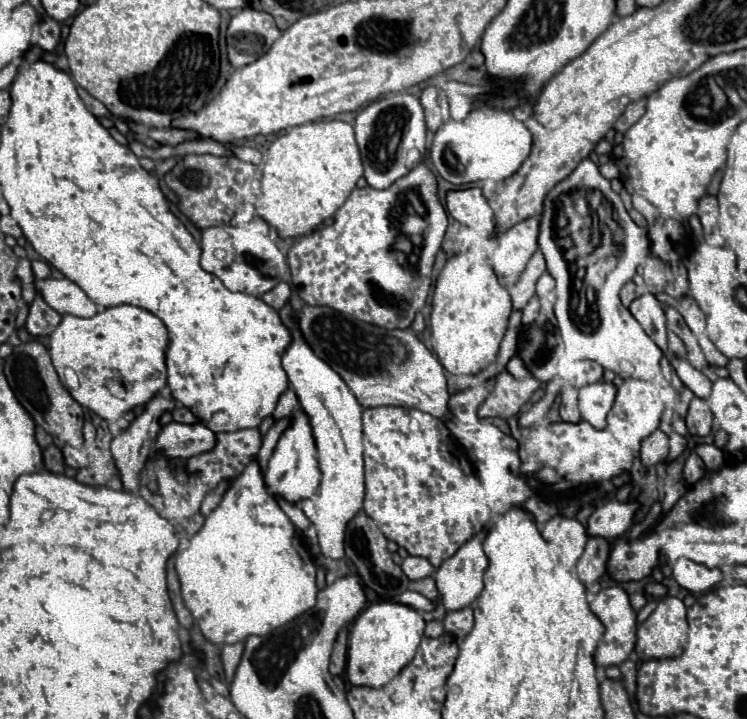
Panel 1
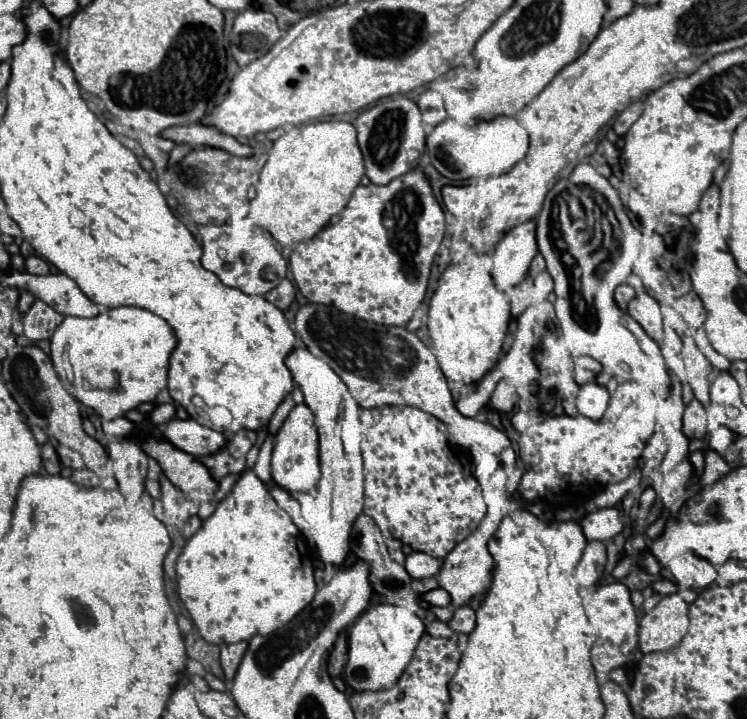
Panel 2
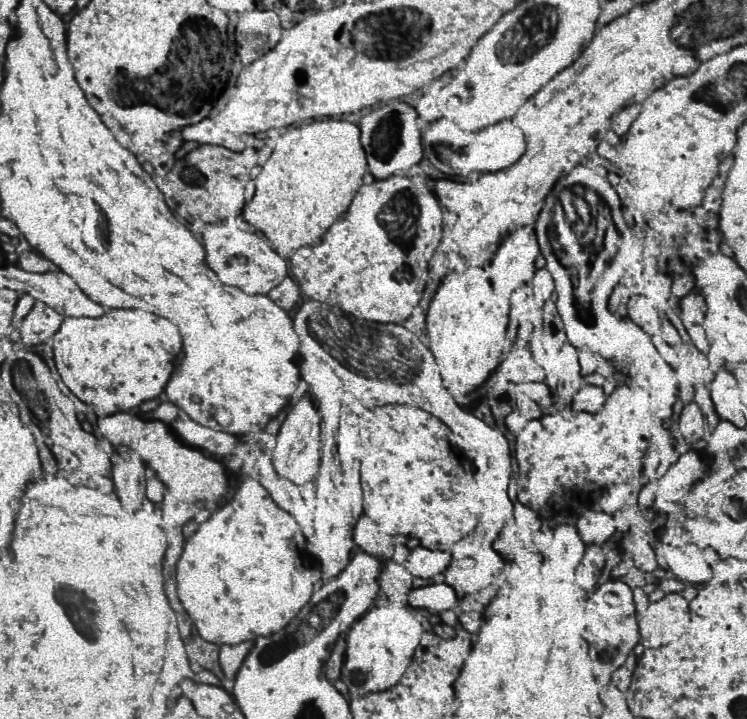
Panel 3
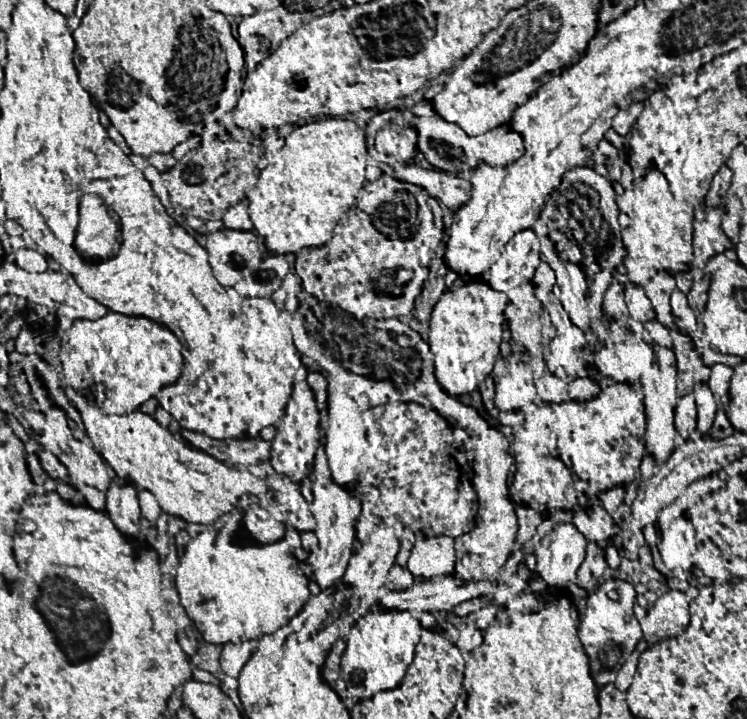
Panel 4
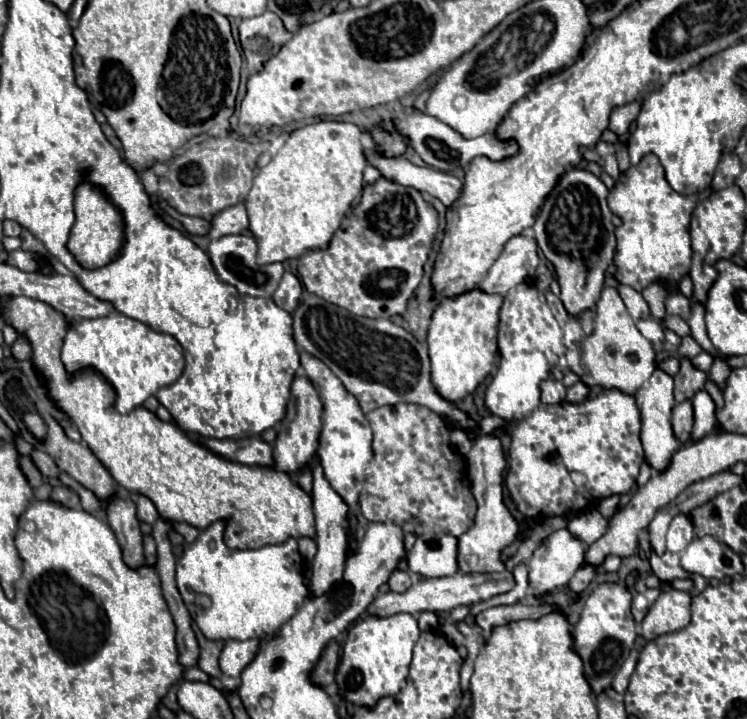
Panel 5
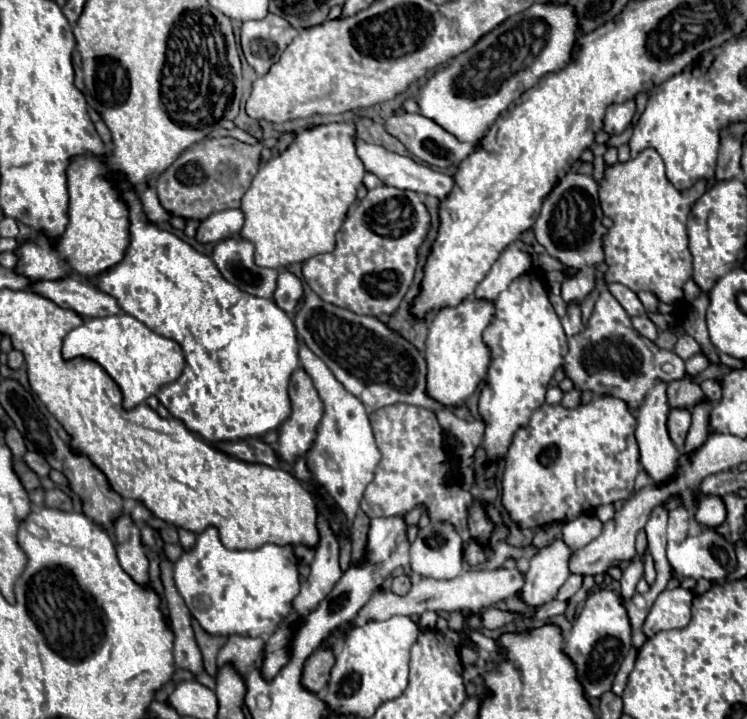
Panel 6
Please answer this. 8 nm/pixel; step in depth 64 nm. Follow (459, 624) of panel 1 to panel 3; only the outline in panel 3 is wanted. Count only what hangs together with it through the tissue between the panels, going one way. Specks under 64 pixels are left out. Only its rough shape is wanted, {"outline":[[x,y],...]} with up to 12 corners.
{"outline":[[460,612],[458,624],[466,632],[480,628],[478,612]]}

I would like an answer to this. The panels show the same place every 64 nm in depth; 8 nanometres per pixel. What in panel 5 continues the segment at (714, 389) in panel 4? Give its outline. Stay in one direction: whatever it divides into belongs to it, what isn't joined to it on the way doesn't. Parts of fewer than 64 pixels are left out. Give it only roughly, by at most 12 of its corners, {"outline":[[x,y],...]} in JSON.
{"outline":[[716,358],[710,368],[710,382],[724,390],[730,366]]}

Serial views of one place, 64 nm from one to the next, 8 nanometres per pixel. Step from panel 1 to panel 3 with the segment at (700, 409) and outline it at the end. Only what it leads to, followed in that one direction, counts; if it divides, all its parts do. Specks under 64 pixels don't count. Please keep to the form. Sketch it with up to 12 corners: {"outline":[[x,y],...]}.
{"outline":[[690,402],[680,416],[680,432],[688,442],[702,440],[704,412]]}

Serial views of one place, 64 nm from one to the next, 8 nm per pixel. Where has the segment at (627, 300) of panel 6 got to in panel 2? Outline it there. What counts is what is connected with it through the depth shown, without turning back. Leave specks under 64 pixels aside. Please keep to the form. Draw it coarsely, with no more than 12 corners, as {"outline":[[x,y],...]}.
{"outline":[[638,294],[628,304],[628,314],[644,332],[662,340],[662,314],[658,302]]}

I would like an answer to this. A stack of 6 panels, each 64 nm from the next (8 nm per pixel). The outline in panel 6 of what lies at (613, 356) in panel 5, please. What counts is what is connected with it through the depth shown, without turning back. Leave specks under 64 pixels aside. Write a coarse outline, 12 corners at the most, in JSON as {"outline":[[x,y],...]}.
{"outline":[[608,290],[570,338],[578,390],[636,410],[684,360],[638,334]]}

